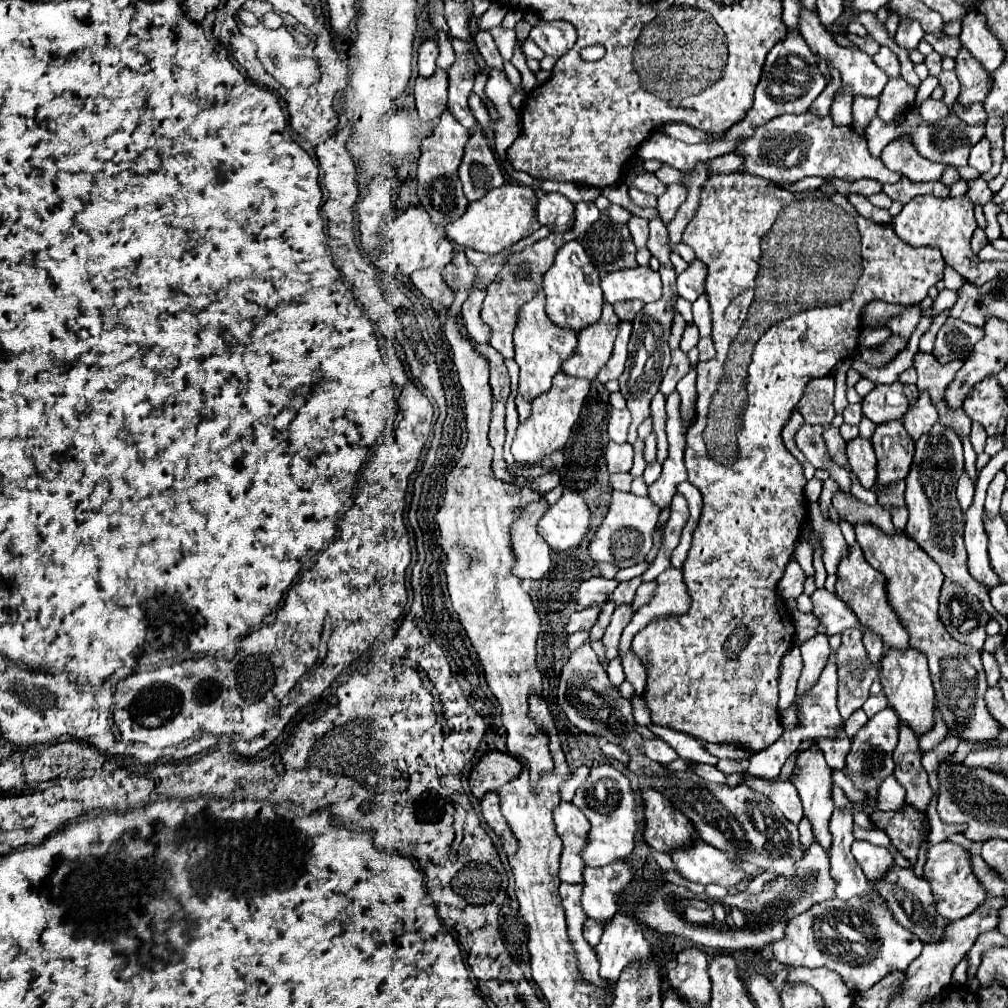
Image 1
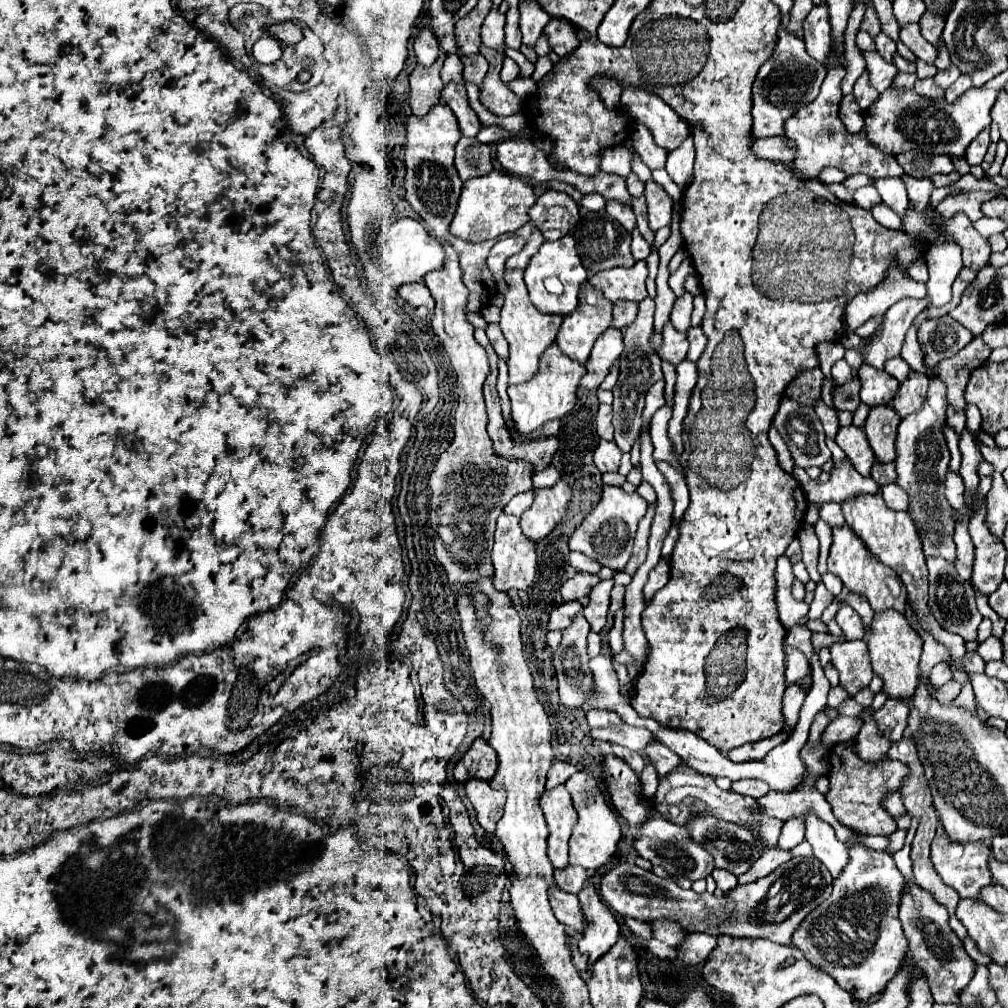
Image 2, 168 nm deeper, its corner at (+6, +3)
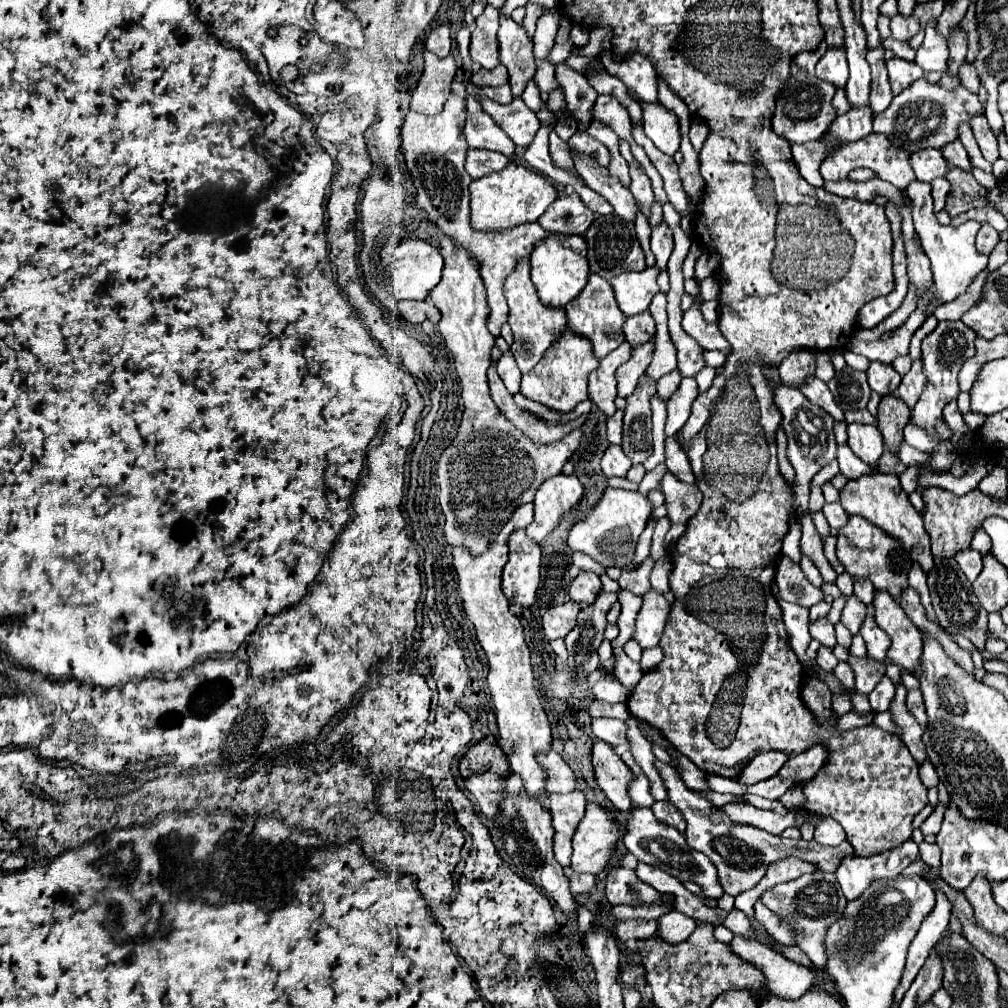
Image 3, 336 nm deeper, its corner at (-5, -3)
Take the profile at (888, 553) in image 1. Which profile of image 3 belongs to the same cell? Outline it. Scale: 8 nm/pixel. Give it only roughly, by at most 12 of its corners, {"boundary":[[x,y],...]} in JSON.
{"boundary":[[897,476],[849,480],[847,514],[891,534],[925,574],[933,556],[921,514]]}

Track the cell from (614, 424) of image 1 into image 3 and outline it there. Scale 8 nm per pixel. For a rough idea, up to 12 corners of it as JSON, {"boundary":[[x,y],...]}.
{"boundary":[[617,410],[607,420],[607,438],[621,444],[623,412]]}

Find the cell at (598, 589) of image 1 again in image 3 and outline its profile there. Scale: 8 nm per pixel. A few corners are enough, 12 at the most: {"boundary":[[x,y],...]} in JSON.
{"boundary":[[581,572],[571,588],[573,602],[587,606],[601,592],[593,572]]}

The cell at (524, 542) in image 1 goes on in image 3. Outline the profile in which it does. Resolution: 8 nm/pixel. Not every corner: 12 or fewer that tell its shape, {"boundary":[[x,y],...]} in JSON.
{"boundary":[[521,528],[509,536],[503,594],[531,606],[541,548]]}

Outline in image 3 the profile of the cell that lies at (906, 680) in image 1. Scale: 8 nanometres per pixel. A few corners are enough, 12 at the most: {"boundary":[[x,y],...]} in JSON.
{"boundary":[[875,592],[887,660],[917,674],[923,634],[887,592]]}

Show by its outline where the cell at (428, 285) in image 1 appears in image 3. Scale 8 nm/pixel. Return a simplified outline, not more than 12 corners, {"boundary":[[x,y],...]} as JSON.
{"boundary":[[401,300],[397,310],[413,324],[439,322],[439,310],[425,300]]}

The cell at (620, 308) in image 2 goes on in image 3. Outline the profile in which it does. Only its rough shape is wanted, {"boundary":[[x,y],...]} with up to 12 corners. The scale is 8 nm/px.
{"boundary":[[651,312],[627,316],[625,340],[633,348],[645,344],[655,322]]}

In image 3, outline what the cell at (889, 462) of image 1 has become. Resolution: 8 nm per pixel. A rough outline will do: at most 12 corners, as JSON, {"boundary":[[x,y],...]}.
{"boundary":[[883,396],[877,428],[891,452],[903,442],[909,408],[895,396]]}

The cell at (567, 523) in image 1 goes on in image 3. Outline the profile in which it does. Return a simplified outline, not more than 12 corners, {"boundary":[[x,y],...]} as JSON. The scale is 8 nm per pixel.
{"boundary":[[559,474],[535,494],[527,536],[541,542],[583,498],[577,476]]}

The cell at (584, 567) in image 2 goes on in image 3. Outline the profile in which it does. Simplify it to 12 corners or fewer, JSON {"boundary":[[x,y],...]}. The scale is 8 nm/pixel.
{"boundary":[[581,552],[573,554],[573,564],[579,570],[589,570],[595,574],[605,574],[593,558]]}

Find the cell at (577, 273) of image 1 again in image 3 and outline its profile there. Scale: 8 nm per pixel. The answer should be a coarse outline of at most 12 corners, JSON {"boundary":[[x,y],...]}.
{"boundary":[[549,234],[531,254],[545,306],[565,308],[587,286],[583,236]]}

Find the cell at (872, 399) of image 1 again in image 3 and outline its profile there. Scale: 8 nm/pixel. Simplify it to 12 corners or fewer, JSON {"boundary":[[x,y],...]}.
{"boundary":[[881,362],[867,370],[871,390],[893,394],[901,376]]}

